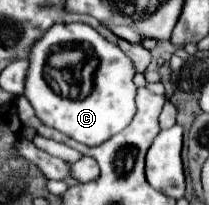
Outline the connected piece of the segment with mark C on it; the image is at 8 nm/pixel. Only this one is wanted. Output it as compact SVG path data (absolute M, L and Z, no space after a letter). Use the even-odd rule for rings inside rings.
M55 24L49 28L39 42L29 52L29 72L27 72L27 84L25 84L25 96L33 104L35 114L39 116L41 122L45 122L51 128L57 128L59 132L71 136L73 140L87 144L87 146L99 146L117 132L121 132L135 114L135 92L137 86L133 82L135 76L135 66L119 46L113 46L109 40L105 40L97 30L93 30L87 24ZM89 44L99 66L93 74L93 88L85 98L79 98L77 90L69 96L63 94L59 86L51 86L47 80L47 64L49 64L49 54L53 48L65 48L65 46L81 46Z

